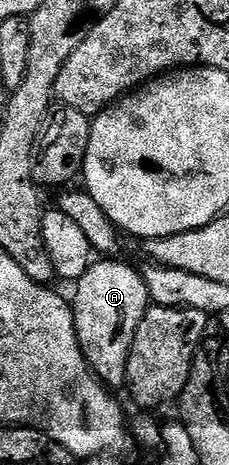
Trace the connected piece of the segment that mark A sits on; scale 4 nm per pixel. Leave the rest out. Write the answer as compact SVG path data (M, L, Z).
M100 258L91 264L80 280L75 281L74 288L76 293L70 296L70 303L78 346L92 369L92 375L109 389L123 389L128 352L139 323L150 307L143 275L123 264L120 258Z

